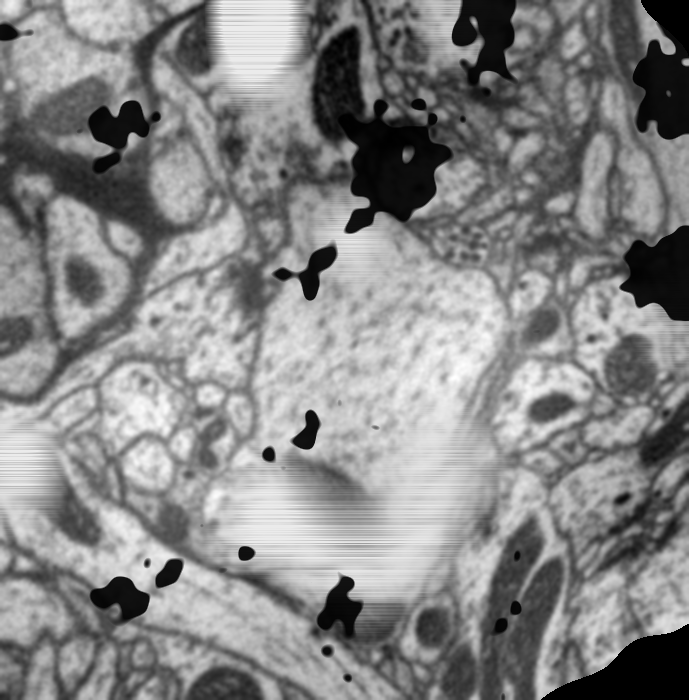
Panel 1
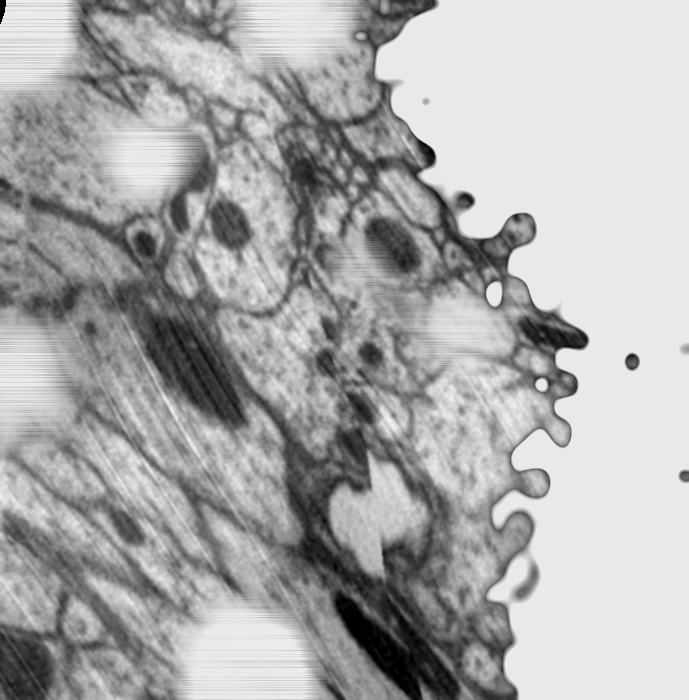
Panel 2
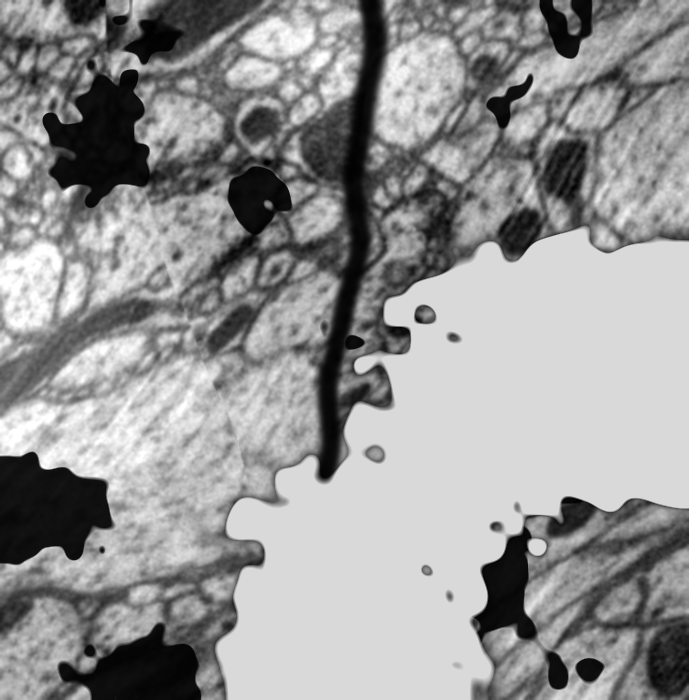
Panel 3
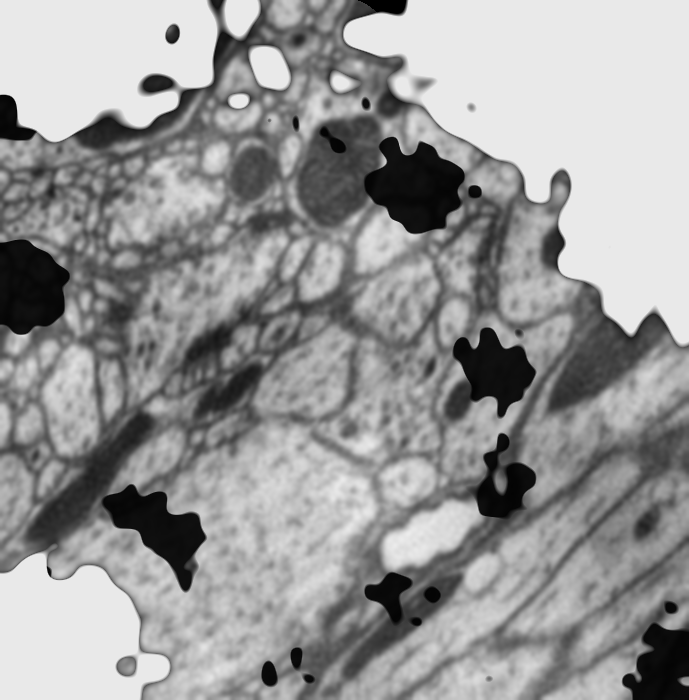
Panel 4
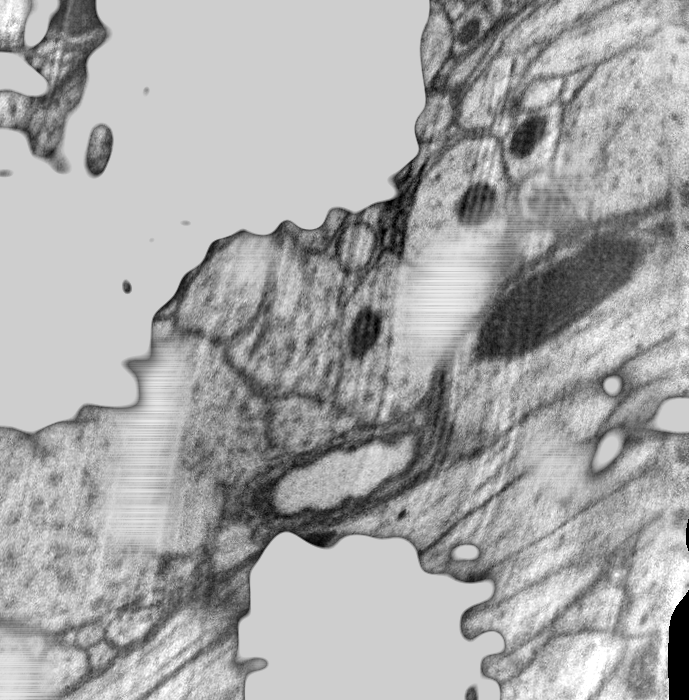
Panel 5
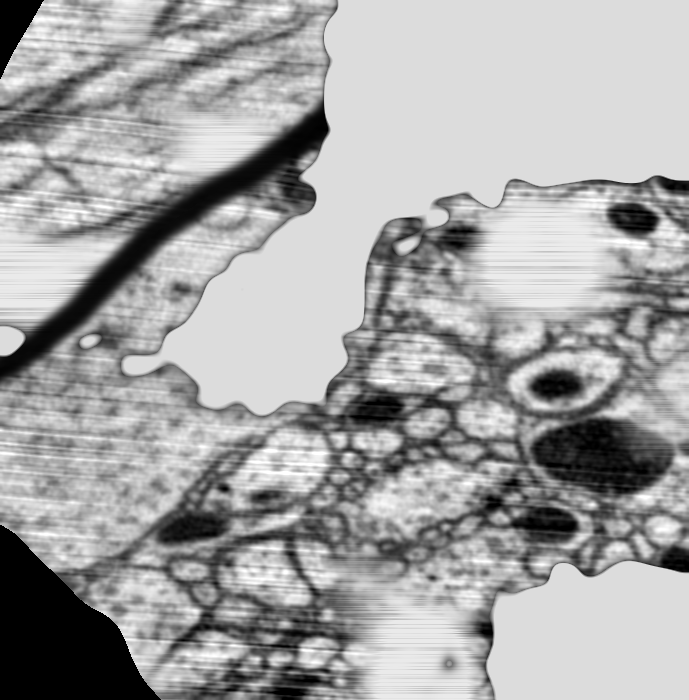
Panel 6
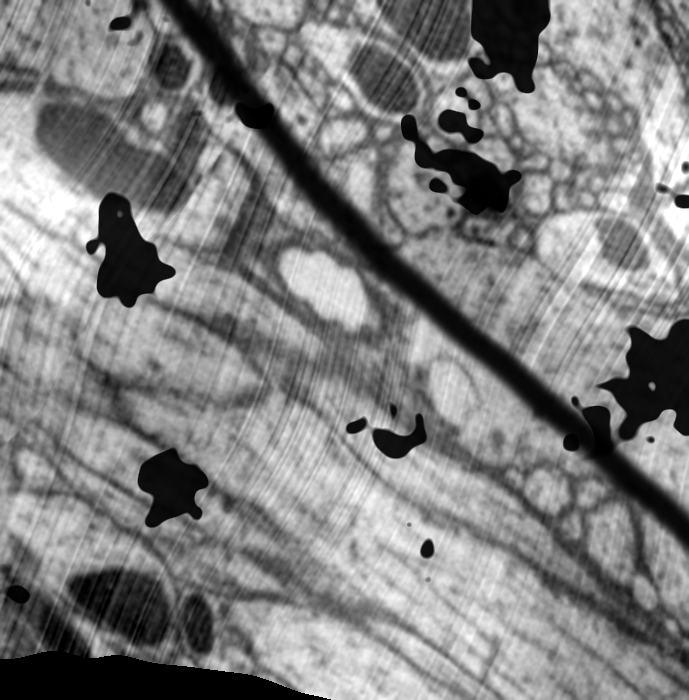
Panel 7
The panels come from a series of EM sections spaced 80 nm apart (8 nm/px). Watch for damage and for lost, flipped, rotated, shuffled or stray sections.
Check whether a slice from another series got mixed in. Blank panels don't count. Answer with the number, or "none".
1

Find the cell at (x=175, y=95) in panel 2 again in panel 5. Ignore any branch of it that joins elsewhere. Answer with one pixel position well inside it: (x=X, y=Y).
(x=538, y=94)

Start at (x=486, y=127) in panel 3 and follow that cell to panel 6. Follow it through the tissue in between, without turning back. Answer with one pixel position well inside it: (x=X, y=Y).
(x=675, y=333)

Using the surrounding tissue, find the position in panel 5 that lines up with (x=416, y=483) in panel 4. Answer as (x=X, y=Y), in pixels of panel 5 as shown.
(x=297, y=431)

